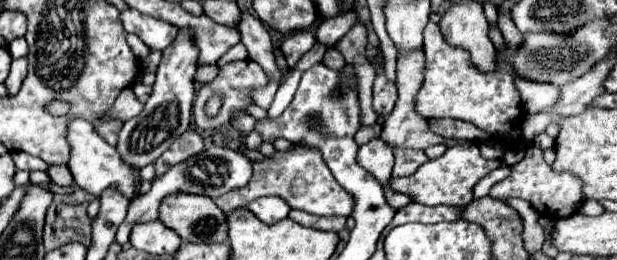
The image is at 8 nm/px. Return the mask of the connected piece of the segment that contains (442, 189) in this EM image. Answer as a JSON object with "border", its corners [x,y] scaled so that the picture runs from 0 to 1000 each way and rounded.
{"border":[[[755,542],[746,558],[736,558],[723,573],[723,588],[703,619],[690,619],[677,642],[677,658],[665,681],[645,681],[632,688],[635,727],[668,750],[674,781],[684,788],[739,788],[752,796],[765,773],[765,719],[797,658],[797,612],[784,612],[778,588],[778,550]]]}

